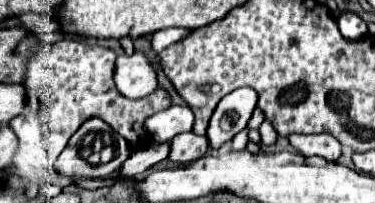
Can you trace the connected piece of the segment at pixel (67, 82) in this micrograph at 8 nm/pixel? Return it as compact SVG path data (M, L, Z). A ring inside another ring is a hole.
M65 38L49 46L43 56L29 60L25 88L37 92L39 102L45 106L45 112L49 116L49 130L43 130L45 150L41 158L31 160L33 168L45 170L45 168L55 166L57 156L63 152L69 138L89 118L105 120L111 128L115 128L121 136L127 138L131 148L149 144L149 136L145 136L141 124L147 116L169 108L171 98L161 88L157 88L153 94L139 100L123 98L115 90L115 84L113 84L113 66L115 66L115 52L111 48L93 46L93 44L77 42L71 38Z

